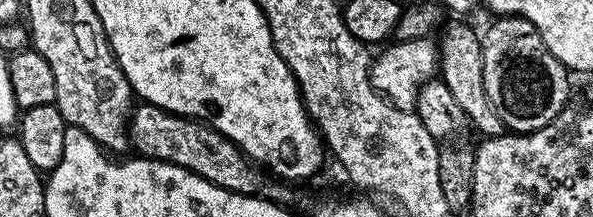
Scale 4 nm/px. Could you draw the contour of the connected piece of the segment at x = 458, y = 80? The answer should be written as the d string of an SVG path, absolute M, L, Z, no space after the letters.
M455 20L442 31L443 39L438 39L437 49L441 57L439 70L441 80L453 92L453 100L461 104L461 112L465 112L468 123L480 130L480 135L496 138L504 133L505 127L501 116L493 108L489 96L485 92L485 60L483 59L483 40L471 26L466 26L463 20Z

